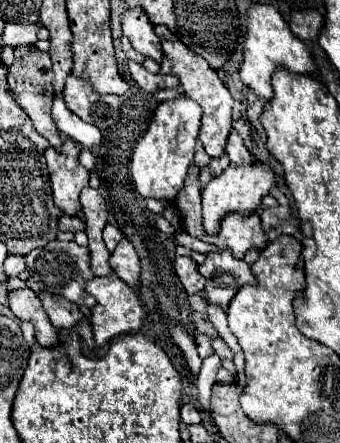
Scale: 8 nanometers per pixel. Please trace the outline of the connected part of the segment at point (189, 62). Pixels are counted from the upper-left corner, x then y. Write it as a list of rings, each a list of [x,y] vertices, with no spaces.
[[[156,25],[154,33],[160,37],[162,43],[162,51],[166,53],[166,57],[170,59],[172,65],[172,75],[176,75],[180,79],[180,85],[184,89],[184,95],[190,97],[192,101],[196,101],[202,107],[202,125],[200,125],[200,141],[206,149],[206,153],[210,157],[220,157],[224,155],[226,149],[226,139],[232,131],[232,105],[234,99],[230,97],[230,91],[224,87],[224,83],[220,81],[220,77],[216,75],[216,71],[198,55],[192,55],[192,51],[188,51],[188,47],[182,47],[182,43],[176,39],[176,35],[172,35],[168,31],[168,27],[164,25]]]

